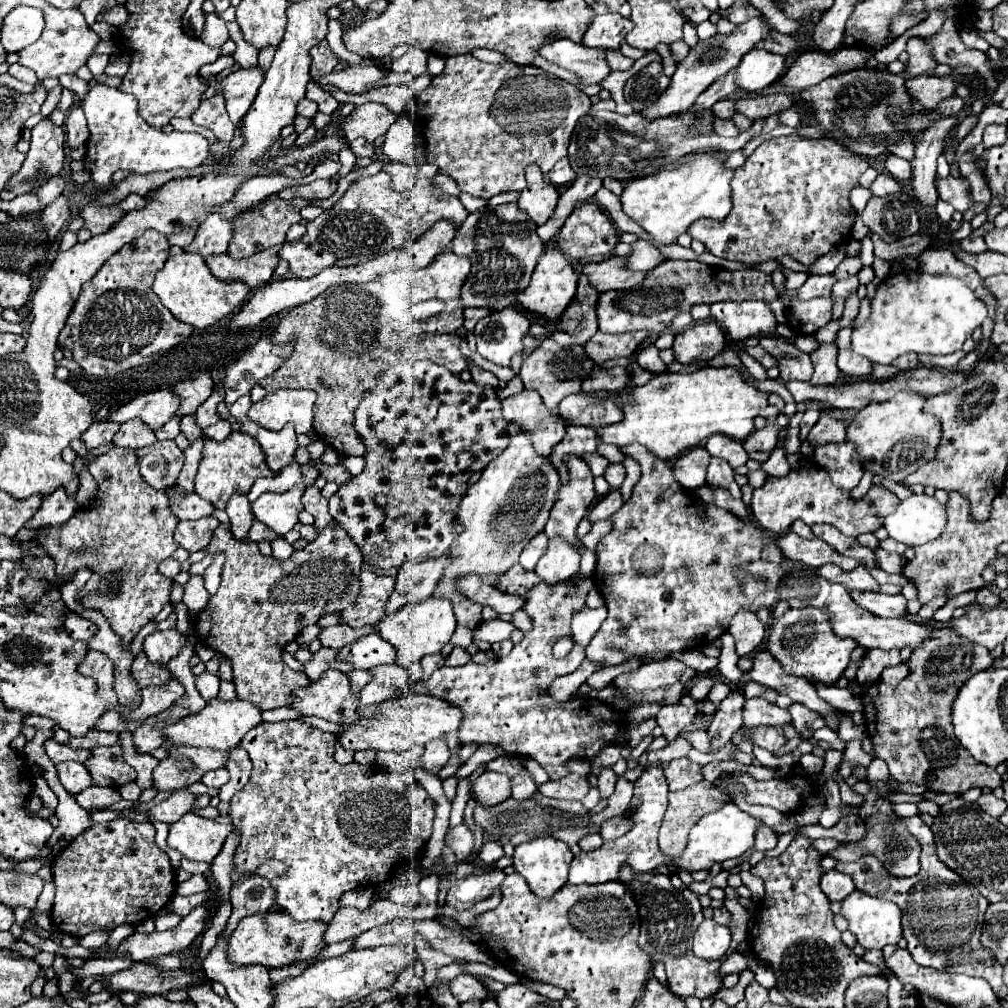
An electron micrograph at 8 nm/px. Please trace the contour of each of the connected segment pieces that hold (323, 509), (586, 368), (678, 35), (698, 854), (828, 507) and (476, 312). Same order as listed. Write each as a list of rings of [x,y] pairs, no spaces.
[[[308,487],[304,491],[304,497],[302,497],[302,505],[308,513],[314,515],[314,527],[318,527],[318,531],[322,531],[330,521],[332,521],[332,515],[328,513],[328,501],[322,497],[320,489],[316,487]]]
[[[546,339],[536,351],[532,351],[524,359],[518,375],[522,377],[526,389],[536,389],[540,393],[544,405],[554,409],[566,395],[582,391],[582,381],[586,379],[586,375],[590,375],[590,371],[594,371],[594,365],[596,363],[586,357],[584,347],[580,347],[580,345],[560,347],[556,341]]]
[[[660,1],[654,3],[650,7],[632,7],[632,15],[630,19],[634,21],[634,29],[626,35],[626,43],[644,51],[654,51],[658,43],[674,43],[678,39],[682,39],[682,23],[684,17],[682,13],[670,3],[670,1]]]
[[[726,803],[720,811],[704,815],[690,829],[688,845],[682,851],[682,855],[678,855],[678,859],[674,859],[674,863],[678,863],[678,867],[682,867],[686,871],[698,871],[698,869],[710,869],[718,861],[740,857],[754,843],[754,831],[756,831],[758,823],[760,823],[758,819],[746,815],[734,803]]]
[[[802,459],[800,469],[792,469],[786,477],[768,477],[760,489],[754,489],[752,497],[752,515],[758,525],[774,535],[788,533],[790,525],[796,519],[802,519],[808,525],[828,523],[840,529],[848,537],[858,537],[862,533],[874,533],[882,527],[886,515],[890,515],[898,505],[898,497],[882,485],[872,485],[862,499],[852,499],[850,491],[834,487],[830,475],[822,467],[814,465],[810,459]]]
[[[464,309],[464,329],[466,329],[466,335],[474,331],[474,325],[478,319],[482,319],[484,315],[490,315],[490,309]]]

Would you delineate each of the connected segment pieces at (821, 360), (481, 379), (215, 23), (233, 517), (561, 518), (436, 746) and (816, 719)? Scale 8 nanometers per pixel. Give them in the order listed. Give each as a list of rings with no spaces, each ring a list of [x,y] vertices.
[[[820,343],[816,351],[810,353],[810,359],[814,363],[814,375],[810,379],[812,385],[834,385],[840,371],[836,367],[836,353],[838,349],[834,343]]]
[[[468,359],[468,363],[472,365],[472,379],[476,381],[476,383],[486,383],[486,385],[492,385],[492,387],[498,387],[498,381],[496,381],[496,377],[494,377],[494,373],[490,373],[490,371],[484,371],[484,369],[480,369],[478,365],[474,365],[470,359]]]
[[[206,13],[206,27],[204,27],[202,39],[206,43],[212,41],[212,47],[216,47],[216,45],[224,45],[228,37],[230,35],[226,29],[226,21],[222,21],[216,13]]]
[[[232,495],[228,505],[226,505],[226,513],[230,517],[232,535],[236,539],[244,539],[248,535],[252,523],[254,523],[254,515],[250,509],[248,495]]]
[[[568,457],[566,463],[568,463],[570,479],[568,479],[568,485],[558,489],[558,501],[550,511],[550,519],[546,523],[544,533],[548,537],[556,537],[556,535],[564,537],[581,554],[577,527],[580,519],[588,513],[592,501],[596,499],[594,483],[592,483],[594,477],[582,459]]]
[[[434,739],[430,743],[426,743],[424,747],[424,755],[422,755],[422,769],[430,771],[430,773],[438,773],[446,761],[450,759],[450,751],[446,741],[442,739]]]
[[[792,703],[788,707],[788,713],[792,715],[792,725],[794,729],[802,735],[802,737],[812,737],[812,733],[820,727],[824,727],[824,719],[822,715],[814,713],[814,711],[808,711],[804,705],[798,705],[798,703]]]

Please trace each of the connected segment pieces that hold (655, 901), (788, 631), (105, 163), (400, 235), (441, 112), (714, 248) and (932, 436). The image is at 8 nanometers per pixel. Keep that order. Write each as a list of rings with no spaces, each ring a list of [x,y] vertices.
[[[630,865],[620,867],[618,881],[622,881],[630,889],[630,893],[634,895],[634,901],[638,905],[638,913],[640,913],[638,945],[642,947],[642,951],[646,951],[652,957],[654,963],[658,963],[658,961],[664,963],[670,991],[674,995],[680,995],[680,997],[696,995],[698,999],[714,995],[720,987],[718,969],[720,969],[726,956],[730,955],[732,951],[738,950],[740,943],[736,945],[731,940],[730,949],[722,959],[717,961],[698,959],[690,951],[690,939],[692,939],[694,931],[698,929],[698,925],[702,923],[704,915],[702,915],[702,905],[698,901],[698,895],[694,891],[674,889],[668,875],[652,873],[652,871],[638,873]]]
[[[788,609],[782,619],[778,619],[770,627],[768,637],[768,651],[782,663],[786,673],[816,679],[832,685],[848,667],[850,655],[858,643],[854,639],[842,639],[834,635],[830,627],[830,619],[826,619],[826,611],[822,609]]]
[[[104,83],[92,85],[80,107],[86,113],[88,129],[90,129],[84,167],[90,173],[98,195],[114,187],[112,175],[120,169],[142,173],[142,175],[172,171],[172,169],[196,169],[208,157],[208,141],[202,135],[180,133],[180,131],[164,133],[160,129],[152,129],[140,117],[136,97],[130,93],[122,93],[116,87],[108,87]]]
[[[380,171],[380,173],[370,175],[370,177],[358,177],[350,185],[350,189],[344,193],[344,197],[332,209],[326,209],[322,215],[318,215],[314,221],[310,221],[306,225],[304,237],[300,237],[298,241],[292,241],[292,243],[284,243],[278,257],[286,259],[290,263],[290,273],[294,277],[310,279],[310,277],[318,275],[320,271],[324,271],[326,267],[358,265],[366,259],[374,259],[374,255],[384,255],[388,251],[394,251],[394,249],[402,247],[406,241],[424,235],[436,221],[446,219],[452,225],[460,227],[468,215],[470,215],[470,211],[464,209],[460,199],[452,197],[448,193],[442,193],[432,183],[432,179],[420,179],[414,187],[406,189],[404,193],[398,193],[392,189],[392,175],[388,175],[386,171]]]
[[[472,53],[454,55],[446,59],[440,75],[432,77],[430,85],[412,97],[406,113],[416,123],[418,135],[426,143],[428,163],[436,163],[440,173],[450,175],[460,191],[474,197],[490,199],[506,191],[522,191],[522,175],[528,165],[538,165],[546,183],[552,183],[548,173],[554,163],[566,157],[570,135],[576,121],[590,109],[590,99],[572,83],[542,71],[534,65],[514,63],[486,63]]]
[[[794,133],[768,139],[736,169],[732,179],[734,207],[730,215],[724,221],[698,219],[686,233],[722,259],[762,263],[790,255],[808,267],[850,237],[856,211],[848,195],[866,169],[866,159],[846,151],[844,145],[828,137],[806,139]]]
[[[898,391],[892,399],[882,403],[874,401],[856,413],[848,425],[848,439],[856,443],[858,455],[864,459],[864,469],[900,481],[934,459],[938,443],[942,441],[942,425],[938,417],[922,411],[924,401],[926,395],[918,395],[916,391]]]

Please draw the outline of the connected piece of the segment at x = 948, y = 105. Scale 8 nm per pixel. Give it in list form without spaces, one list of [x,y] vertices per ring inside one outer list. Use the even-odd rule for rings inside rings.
[[[952,95],[952,99],[944,99],[940,103],[940,107],[936,109],[936,115],[940,115],[940,117],[944,117],[944,115],[956,115],[962,105],[964,105],[962,99],[958,95]]]

